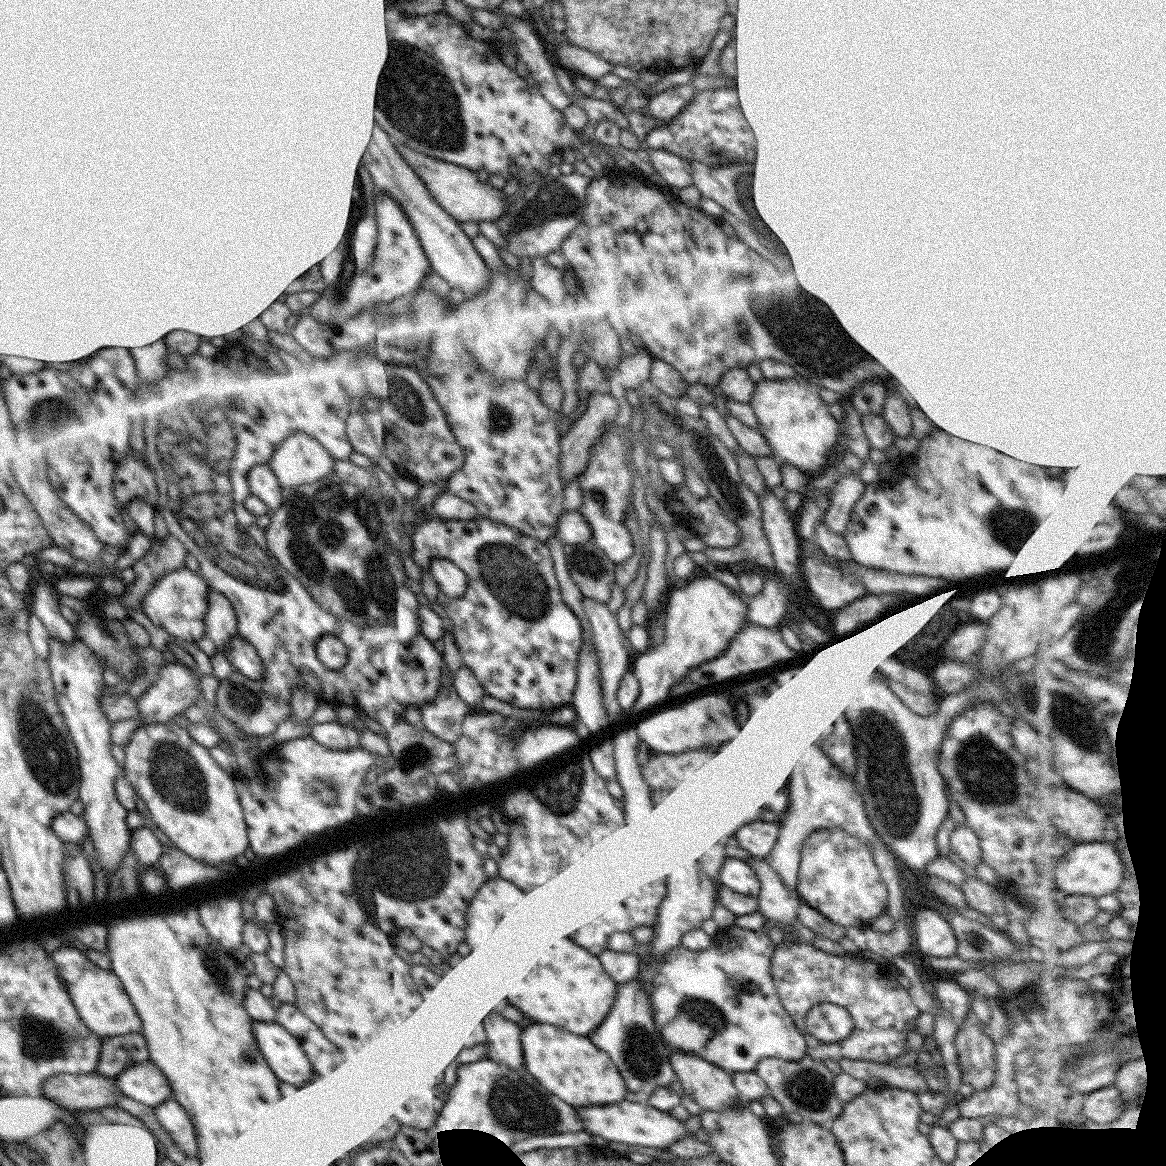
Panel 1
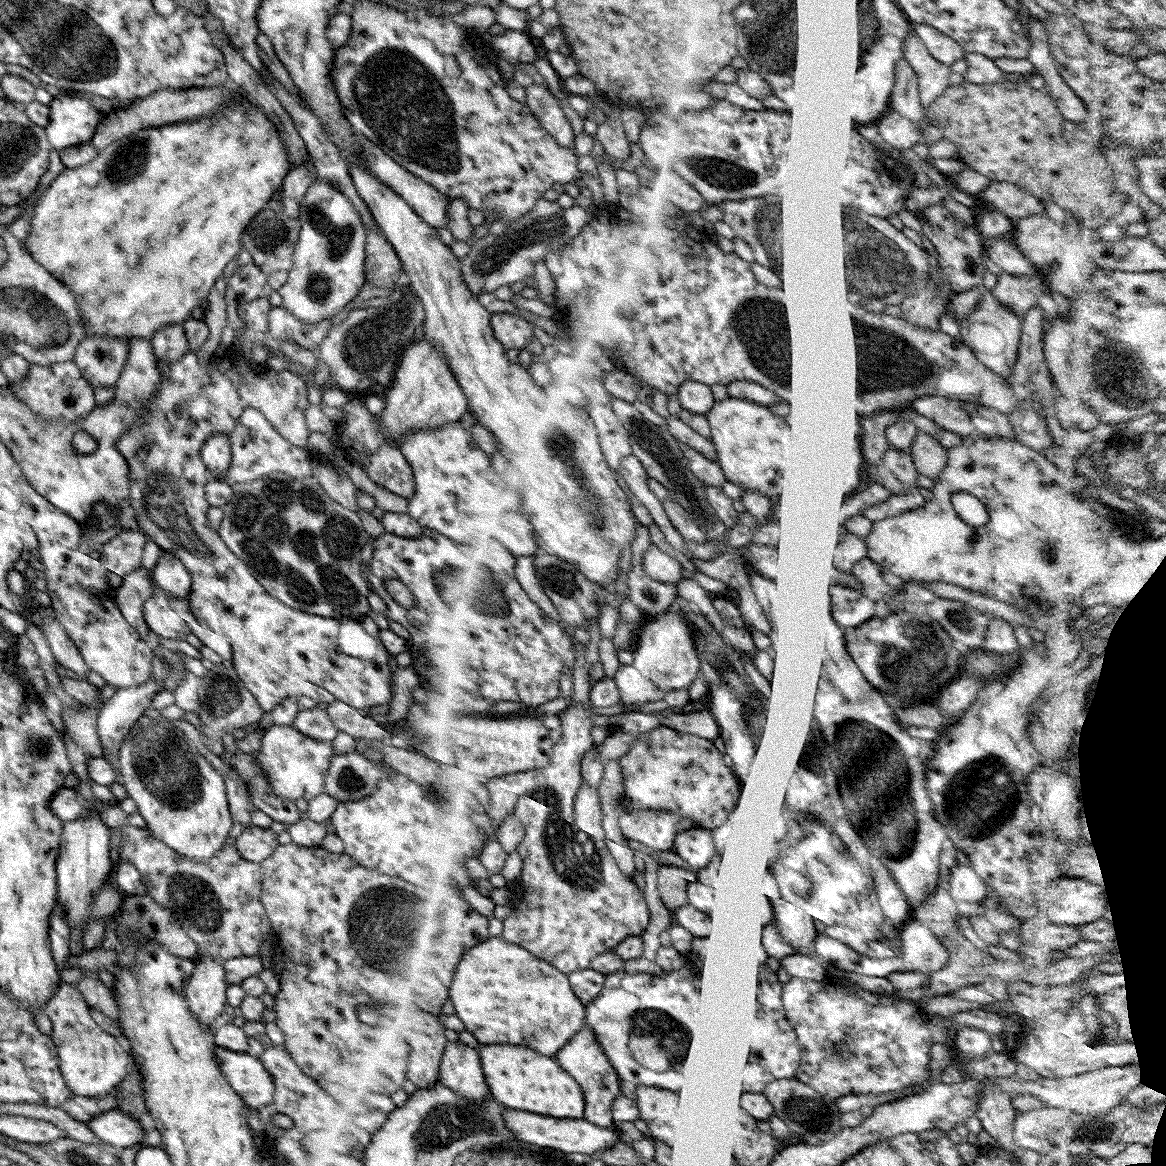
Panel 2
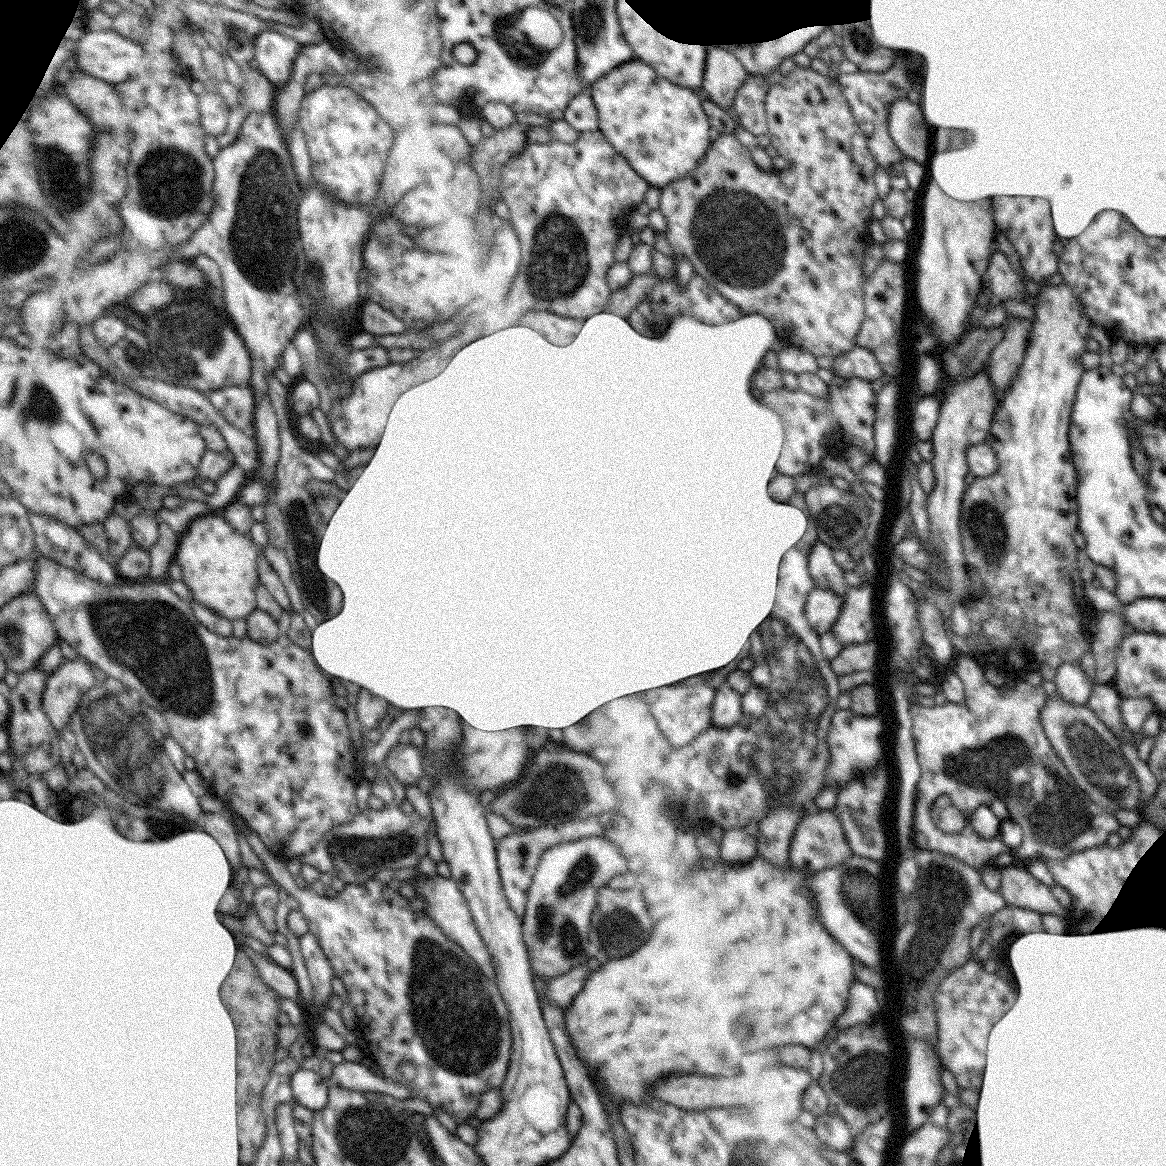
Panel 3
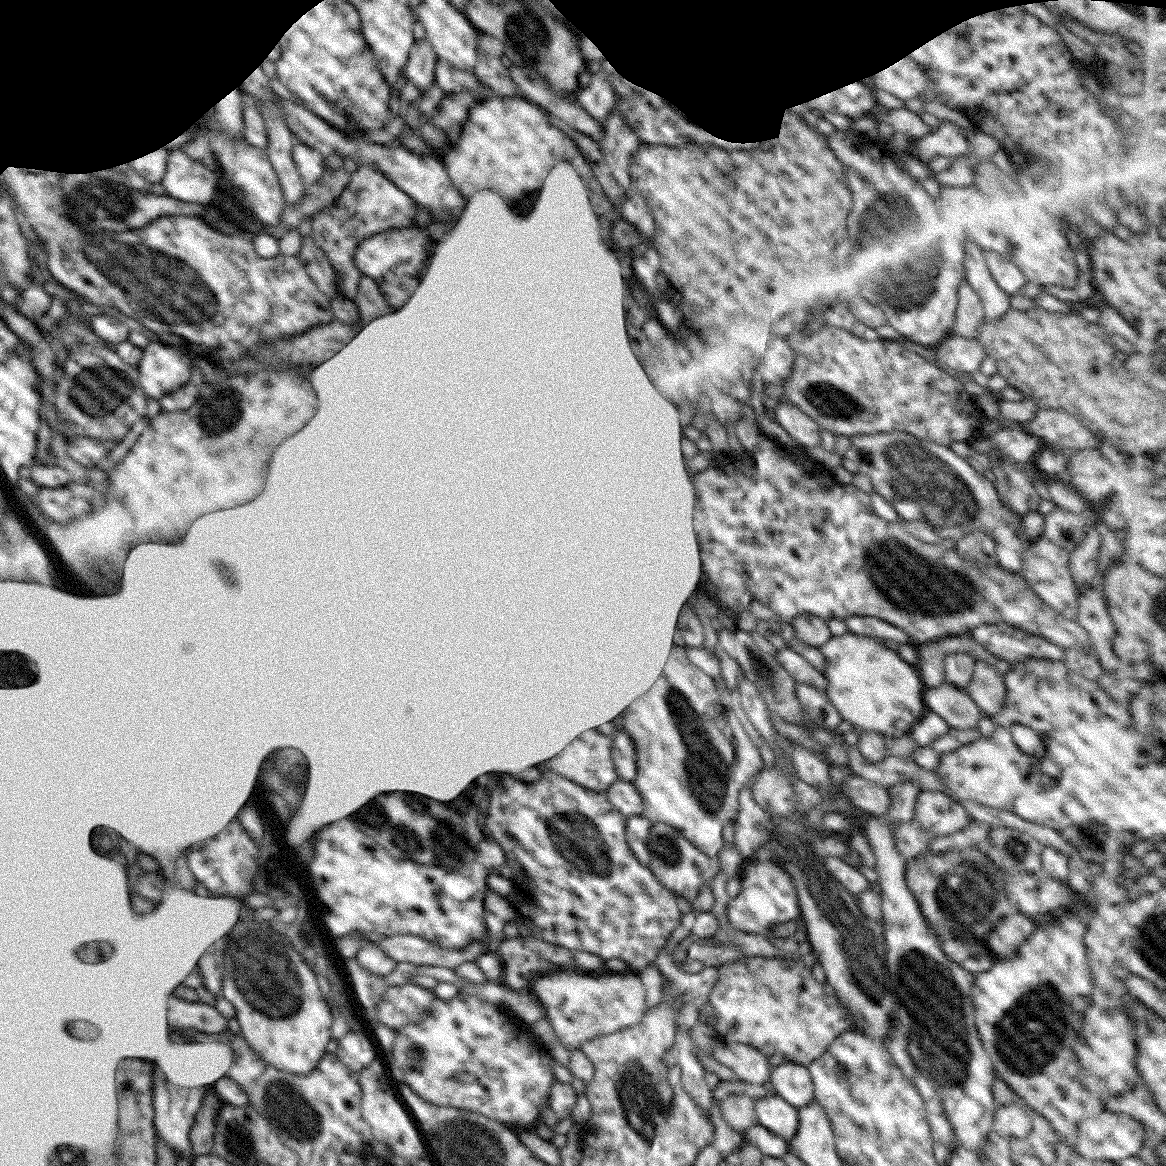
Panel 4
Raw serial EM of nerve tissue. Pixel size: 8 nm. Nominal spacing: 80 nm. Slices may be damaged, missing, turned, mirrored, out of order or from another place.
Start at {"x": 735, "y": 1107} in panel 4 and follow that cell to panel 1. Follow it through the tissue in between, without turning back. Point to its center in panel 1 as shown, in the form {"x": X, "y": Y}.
{"x": 710, "y": 855}

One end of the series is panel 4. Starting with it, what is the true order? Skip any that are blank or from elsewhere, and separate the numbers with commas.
4, 2, 3, 1

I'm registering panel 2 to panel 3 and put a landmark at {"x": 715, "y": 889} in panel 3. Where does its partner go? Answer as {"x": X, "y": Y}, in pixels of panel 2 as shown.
{"x": 181, "y": 289}

